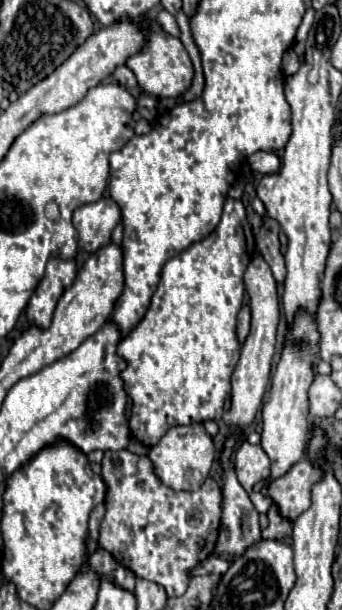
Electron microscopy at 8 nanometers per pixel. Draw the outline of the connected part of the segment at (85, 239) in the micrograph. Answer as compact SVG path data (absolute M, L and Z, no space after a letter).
M104 196L98 202L80 206L72 220L78 230L78 246L86 252L96 252L110 242L110 234L120 222L120 208L112 198Z

